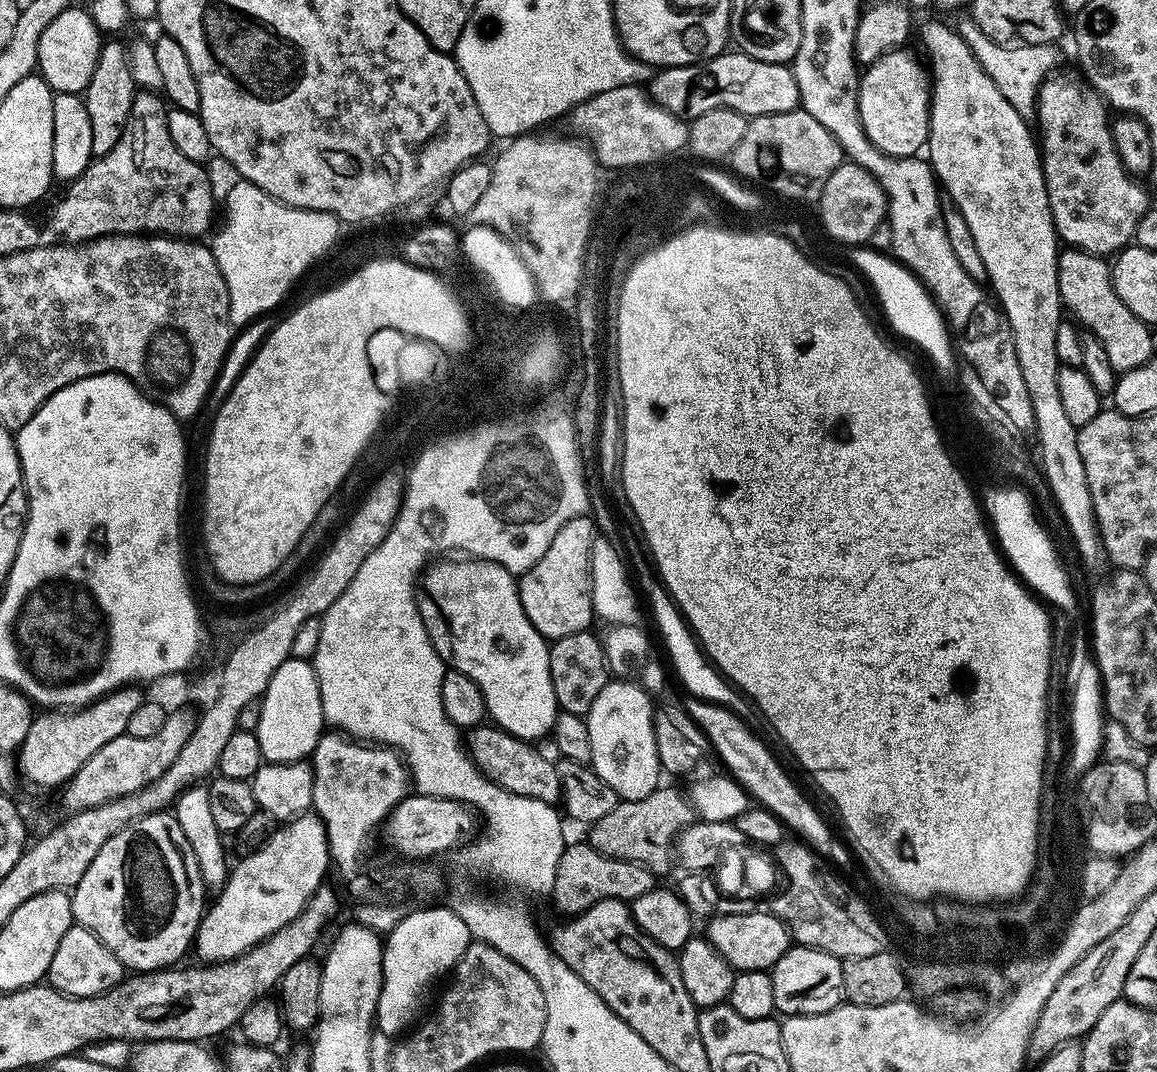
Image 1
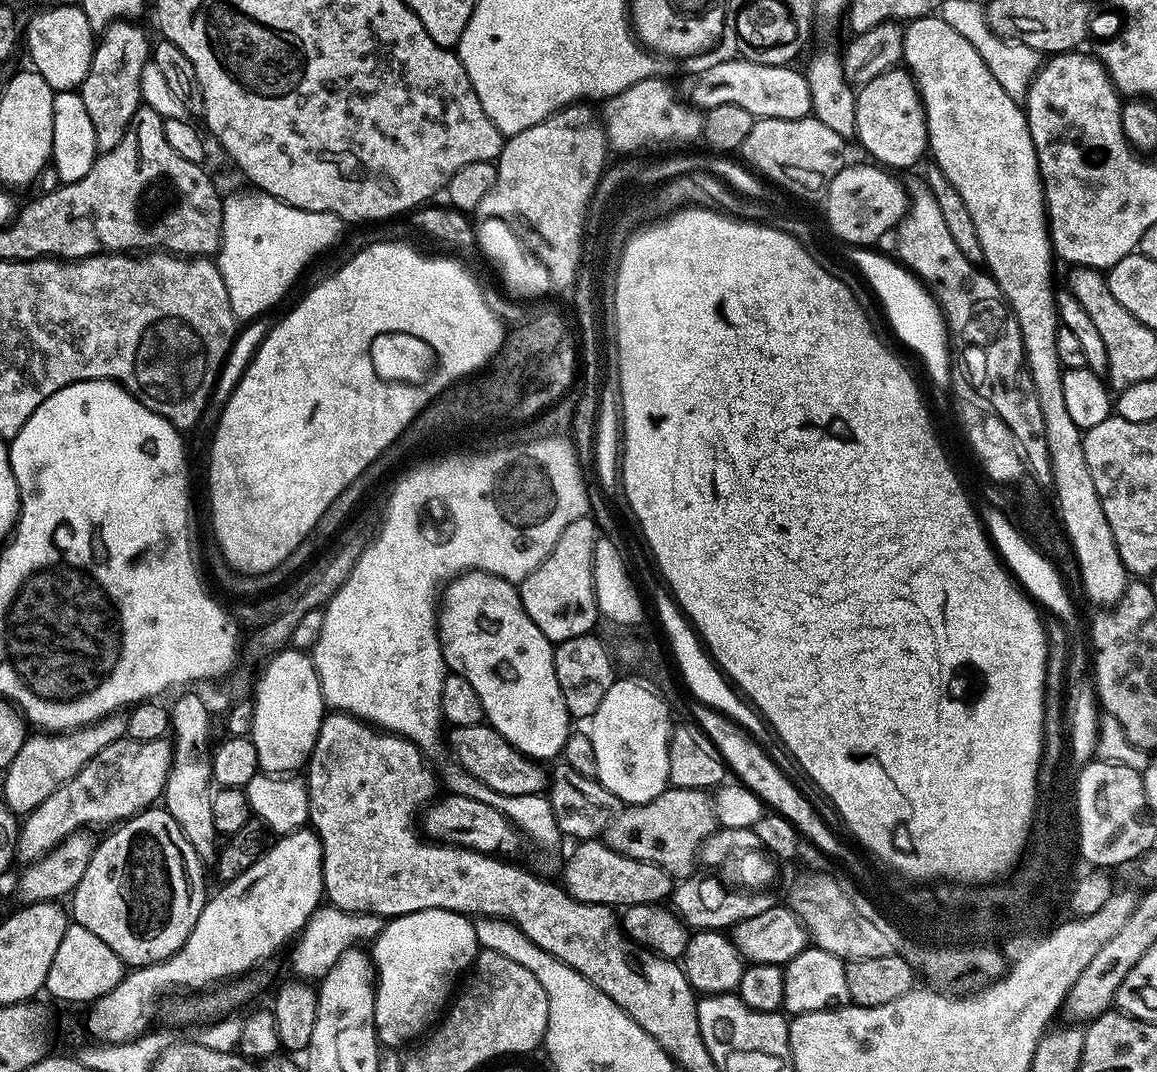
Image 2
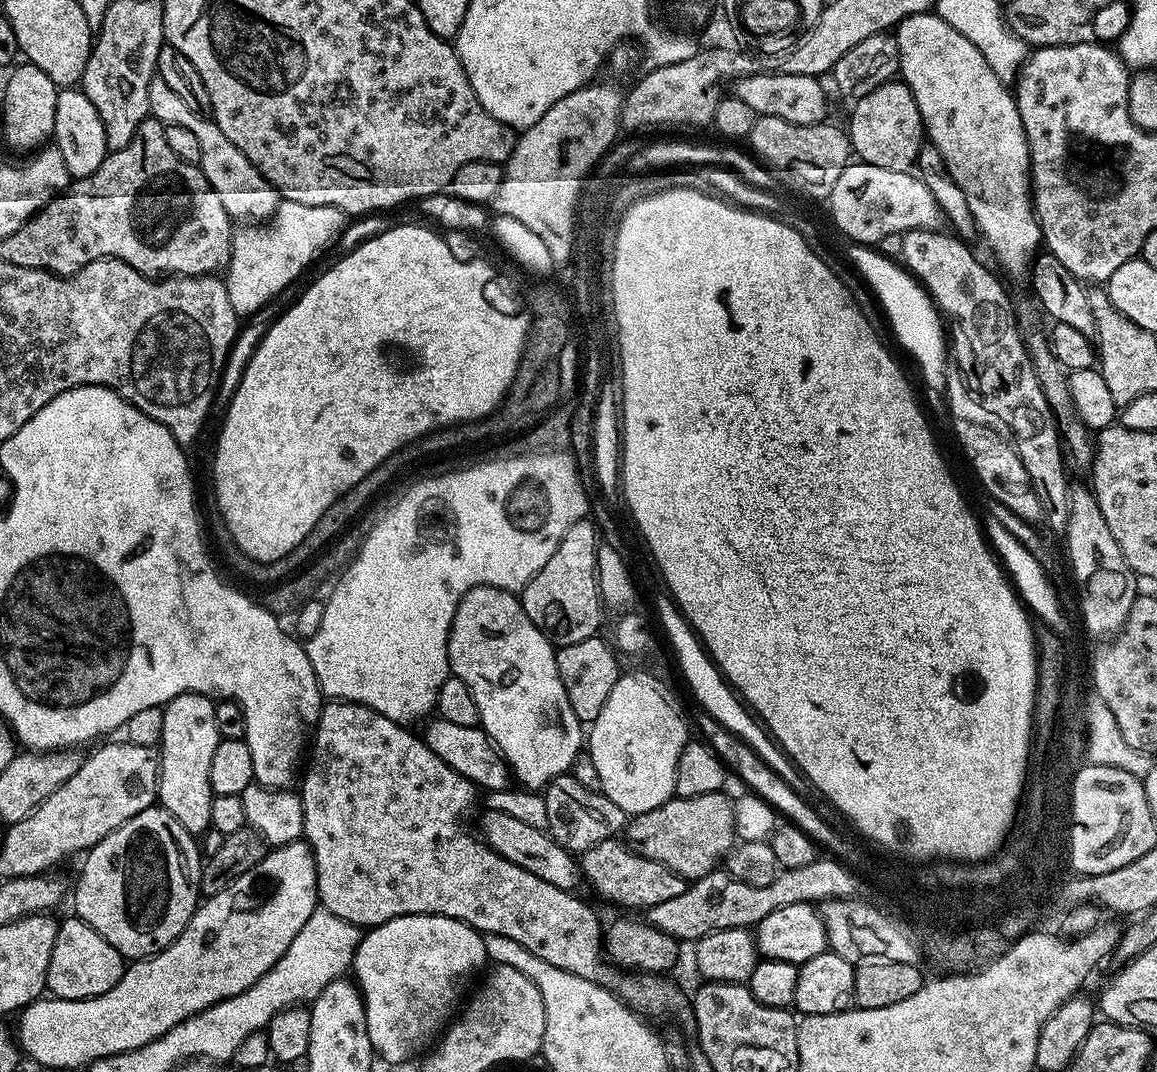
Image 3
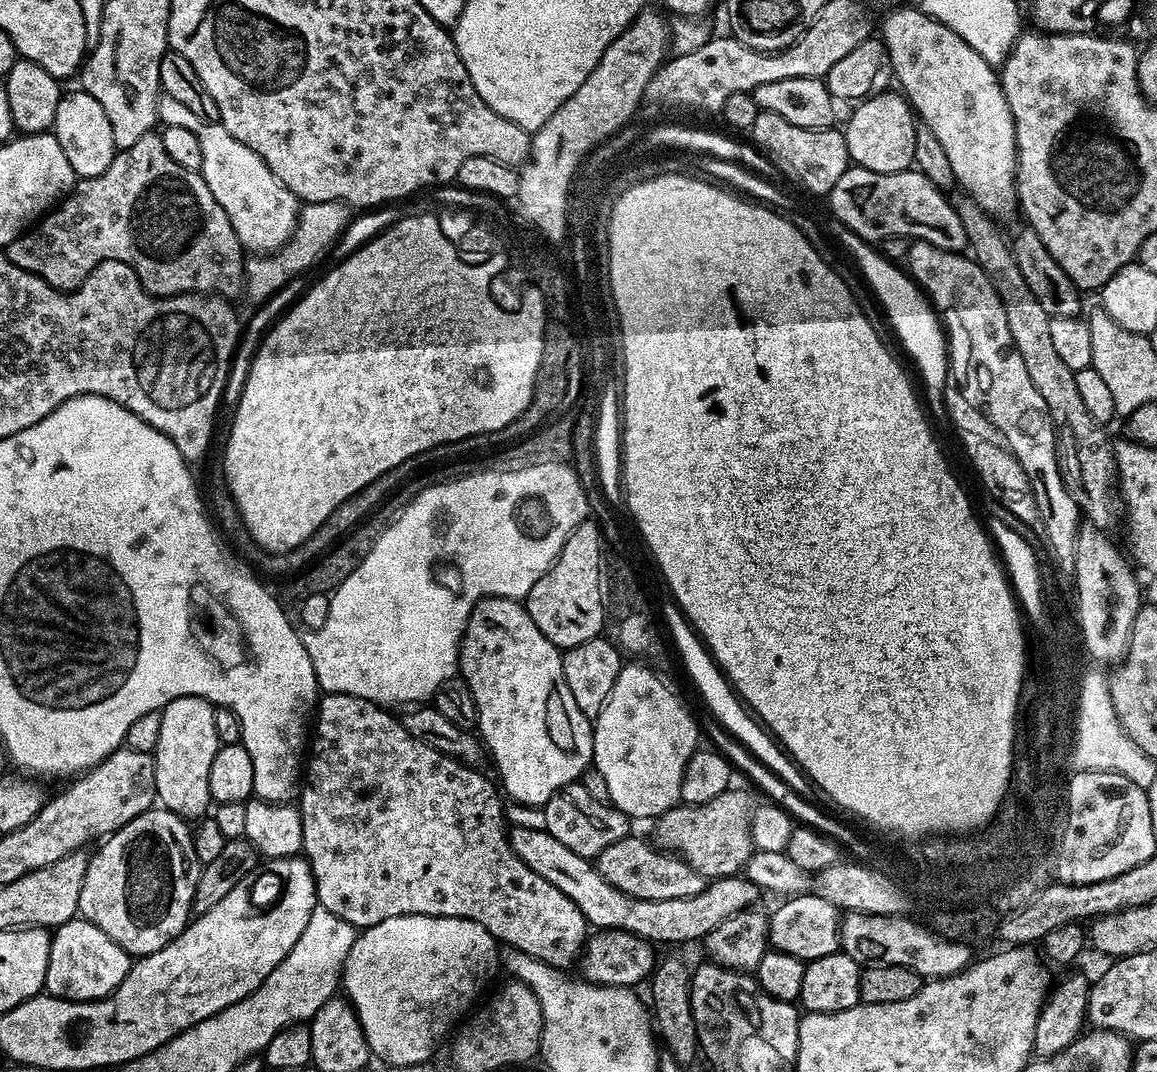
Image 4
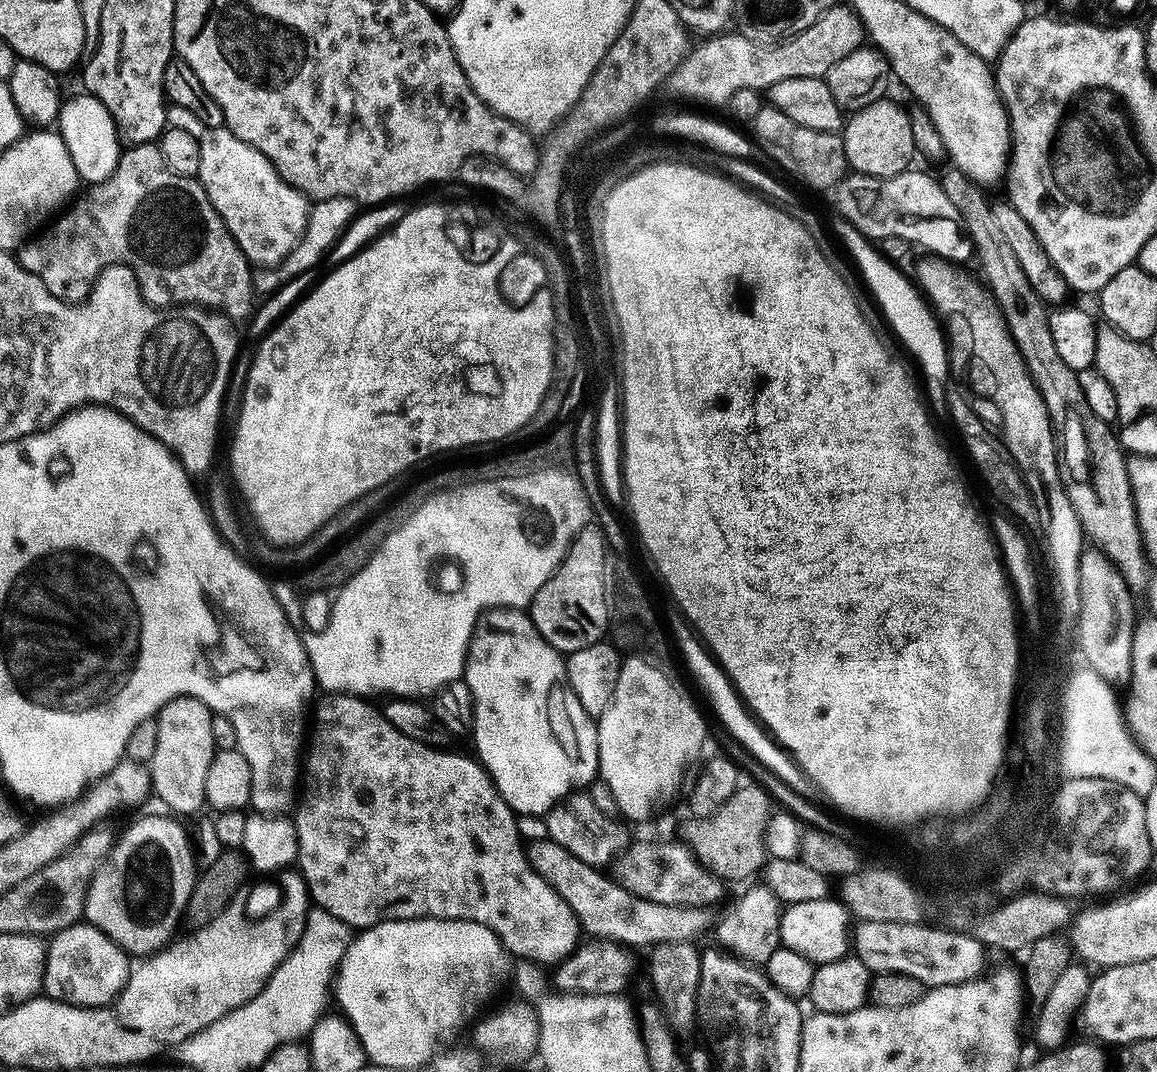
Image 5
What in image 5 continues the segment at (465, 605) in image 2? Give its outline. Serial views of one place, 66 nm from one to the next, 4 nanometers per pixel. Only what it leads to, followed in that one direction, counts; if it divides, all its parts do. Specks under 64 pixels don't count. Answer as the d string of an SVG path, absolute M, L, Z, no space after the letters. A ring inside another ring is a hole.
M493 608L485 612L480 621L476 623L476 629L472 632L472 641L468 643L468 656L464 660L462 679L467 684L474 702L474 718L470 736L471 739L476 739L477 753L475 752L475 755L488 771L488 775L491 776L492 783L500 792L500 797L512 807L513 812L520 816L543 817L564 797L573 795L577 790L587 789L598 776L600 759L596 741L597 725L594 723L593 717L588 716L586 710L582 710L582 702L578 702L578 698L574 698L574 690L570 690L564 661L565 657L562 653L556 648L551 648L546 642L546 638L542 638L542 634L534 626L531 615L518 608Z

